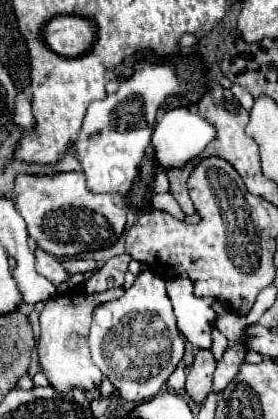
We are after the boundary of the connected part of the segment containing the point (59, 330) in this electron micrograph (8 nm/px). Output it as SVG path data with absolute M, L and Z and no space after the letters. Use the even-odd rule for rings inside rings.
M123 287L107 289L103 293L91 293L91 295L73 291L73 295L55 295L47 301L45 309L41 311L41 337L37 343L37 351L39 351L43 373L47 375L55 391L63 393L63 391L71 391L71 387L93 391L101 385L101 371L91 361L91 353L87 345L91 313L97 305L119 299L123 293L125 293Z

